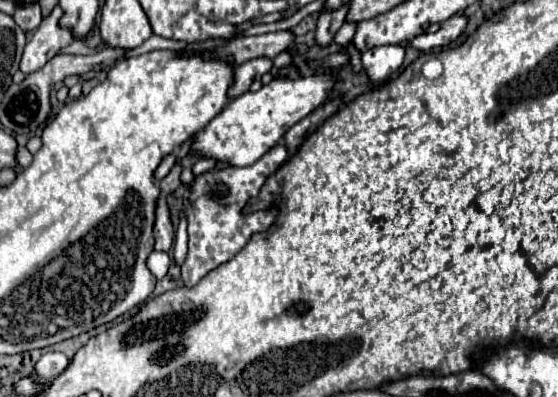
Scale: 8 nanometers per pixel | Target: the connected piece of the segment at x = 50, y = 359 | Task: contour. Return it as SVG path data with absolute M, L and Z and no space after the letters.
M49 352L49 354L41 356L41 360L37 362L35 370L37 370L39 378L47 378L49 380L49 378L59 376L67 368L67 364L69 364L69 360L67 360L65 354L61 354L61 352Z

